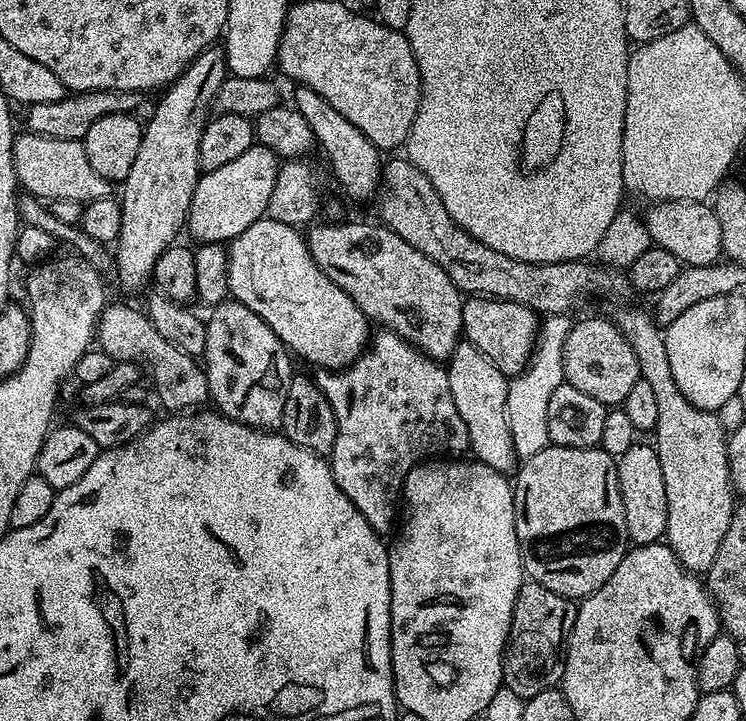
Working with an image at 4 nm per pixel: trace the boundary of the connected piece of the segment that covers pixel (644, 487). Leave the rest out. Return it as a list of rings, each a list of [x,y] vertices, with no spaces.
[[[637,442],[616,460],[616,473],[622,494],[622,506],[626,514],[626,530],[629,541],[633,545],[657,543],[666,530],[666,482],[662,482],[662,462],[658,462],[658,454],[651,443]]]

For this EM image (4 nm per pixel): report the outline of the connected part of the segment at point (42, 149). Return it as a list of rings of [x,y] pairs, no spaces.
[[[22,132],[13,139],[12,161],[17,183],[29,194],[43,201],[71,198],[81,204],[111,195],[111,181],[96,174],[86,157],[81,141],[52,139],[36,133]]]

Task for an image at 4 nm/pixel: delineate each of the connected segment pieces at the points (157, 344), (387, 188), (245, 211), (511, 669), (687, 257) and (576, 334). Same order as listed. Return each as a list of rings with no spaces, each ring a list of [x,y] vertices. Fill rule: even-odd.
[[[112,302],[105,303],[102,314],[100,315],[100,320],[96,323],[96,335],[94,337],[94,344],[95,347],[101,348],[102,351],[106,354],[110,354],[110,358],[114,362],[119,362],[122,364],[136,364],[137,362],[141,362],[140,360],[144,360],[145,365],[143,364],[143,367],[146,369],[146,372],[146,367],[148,367],[148,372],[150,375],[152,375],[153,385],[151,384],[151,387],[154,389],[154,396],[157,396],[157,398],[160,399],[160,404],[162,407],[168,408],[164,410],[167,410],[169,413],[183,414],[189,410],[199,409],[201,406],[207,405],[209,403],[210,397],[208,395],[208,379],[206,378],[206,374],[204,373],[201,361],[197,359],[195,355],[181,351],[181,349],[168,341],[167,338],[163,337],[162,334],[160,334],[158,330],[155,329],[154,322],[151,321],[151,318],[148,316],[147,311],[140,309],[139,312],[138,309],[131,308],[131,306],[128,304],[112,304]]]
[[[400,158],[400,160],[392,160],[383,165],[382,179],[378,185],[378,197],[380,196],[380,216],[378,216],[379,223],[384,227],[394,230],[394,234],[398,234],[398,238],[406,238],[406,242],[410,242],[410,246],[414,246],[414,250],[422,250],[422,254],[426,254],[426,258],[430,258],[434,262],[438,262],[438,266],[442,266],[442,270],[446,270],[446,274],[450,274],[450,278],[454,282],[454,286],[458,286],[461,293],[468,296],[487,296],[494,300],[513,300],[522,306],[526,306],[532,312],[543,314],[545,317],[563,316],[571,313],[571,308],[576,308],[579,304],[587,302],[591,296],[624,296],[630,292],[630,285],[627,275],[623,271],[615,268],[601,266],[599,263],[588,264],[592,262],[585,262],[584,260],[563,260],[557,264],[531,264],[525,260],[515,260],[506,254],[498,254],[498,250],[490,250],[490,246],[486,246],[478,238],[470,235],[465,228],[460,228],[454,222],[454,218],[450,218],[450,214],[446,210],[446,206],[442,206],[442,198],[438,198],[438,190],[434,190],[434,186],[430,186],[430,178],[426,178],[426,174],[422,174],[422,170],[418,170],[418,166],[414,166],[407,158]]]
[[[256,142],[246,154],[234,158],[234,162],[203,173],[196,183],[186,232],[200,244],[224,244],[242,234],[246,226],[254,226],[254,222],[265,219],[281,163],[281,157],[274,150]]]
[[[529,579],[520,585],[518,598],[514,598],[512,621],[508,631],[508,643],[504,645],[504,679],[503,687],[514,690],[518,698],[529,700],[534,694],[542,694],[542,690],[555,688],[564,679],[564,655],[568,653],[568,639],[576,621],[577,605],[571,599],[546,586],[537,580]]]
[[[662,200],[651,205],[643,224],[648,228],[649,238],[658,248],[670,250],[681,265],[693,268],[717,263],[721,259],[722,226],[718,226],[715,211],[703,200]]]
[[[611,319],[608,320],[576,320],[570,334],[566,334],[566,346],[562,354],[564,363],[564,379],[574,390],[582,390],[582,394],[590,394],[590,398],[598,398],[605,406],[623,405],[626,394],[640,380],[638,358],[626,342],[620,329]]]

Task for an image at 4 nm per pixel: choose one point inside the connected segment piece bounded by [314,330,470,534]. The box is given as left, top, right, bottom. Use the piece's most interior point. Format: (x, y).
(393, 409)

